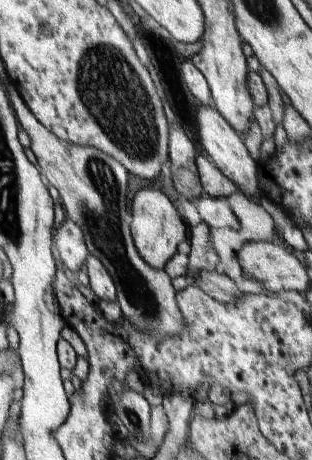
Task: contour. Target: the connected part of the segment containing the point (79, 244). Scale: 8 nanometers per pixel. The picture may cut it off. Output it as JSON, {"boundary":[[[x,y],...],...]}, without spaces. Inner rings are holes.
{"boundary":[[[66,215],[63,222],[56,228],[55,239],[60,260],[76,275],[78,270],[86,264],[89,254],[83,230]]]}

